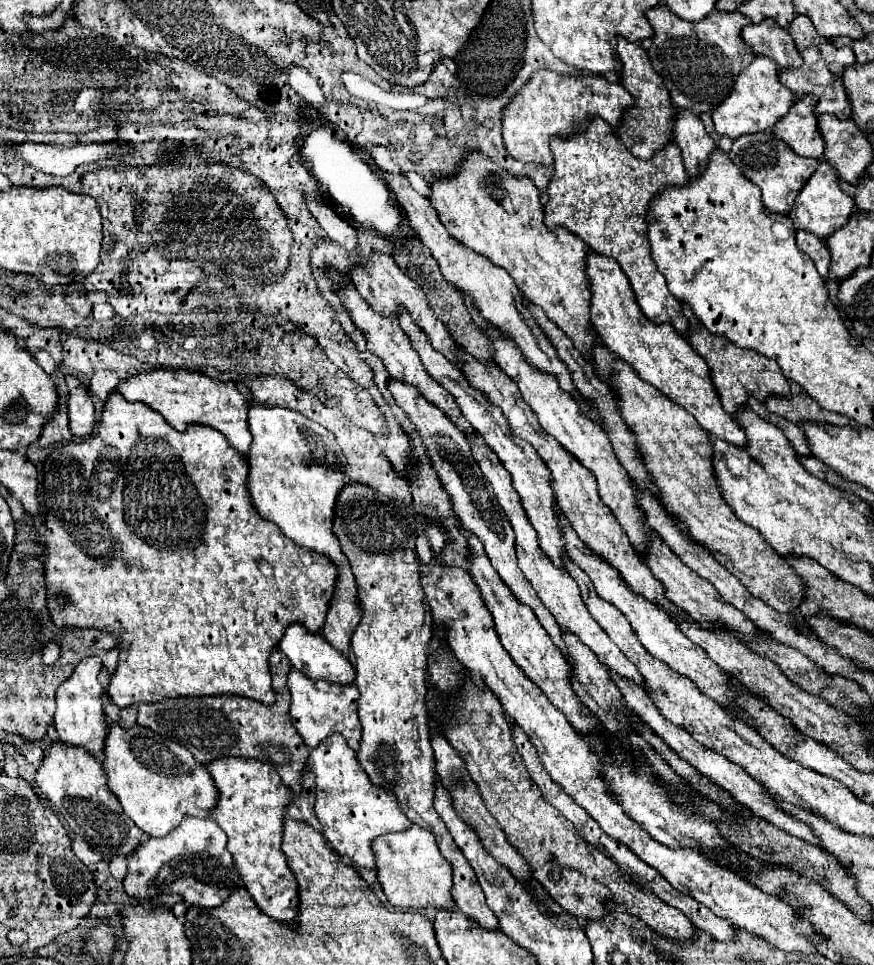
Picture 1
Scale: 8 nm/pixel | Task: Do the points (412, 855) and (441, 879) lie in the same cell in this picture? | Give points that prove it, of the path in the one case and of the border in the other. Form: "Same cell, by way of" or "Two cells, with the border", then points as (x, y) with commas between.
Same cell, by way of (426, 869)

